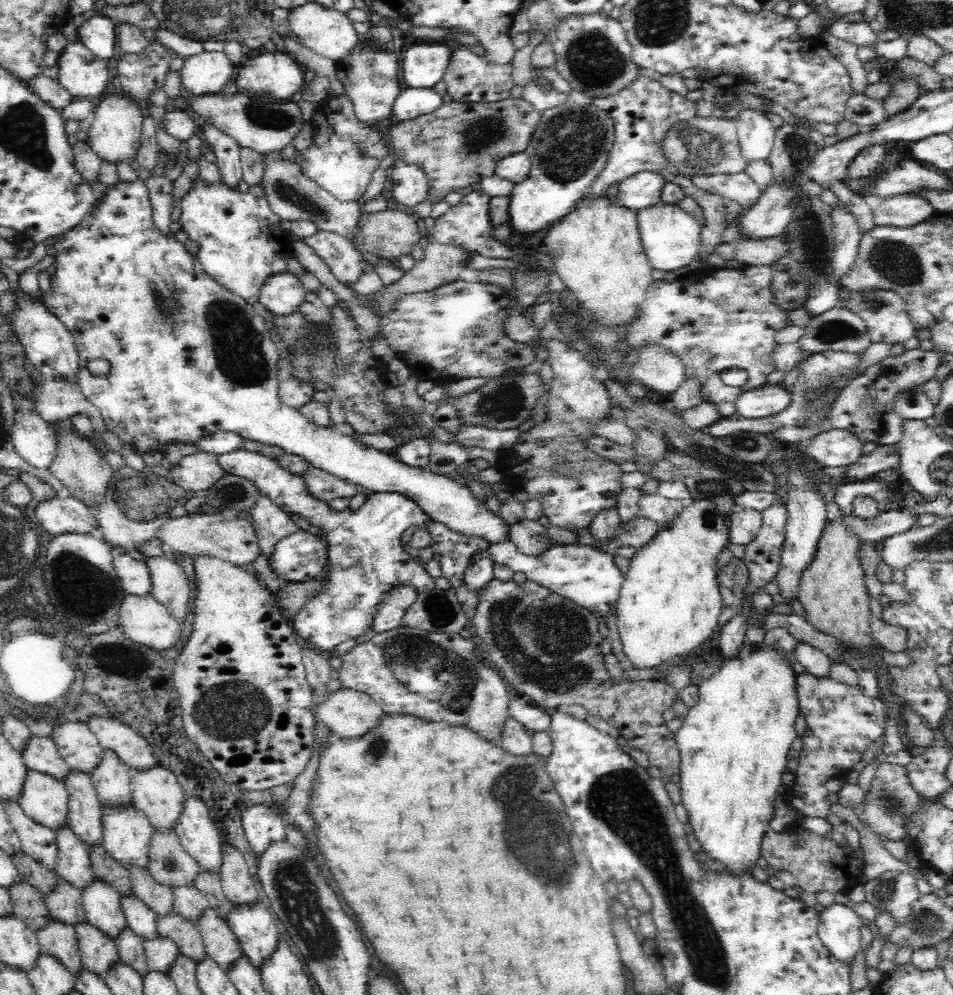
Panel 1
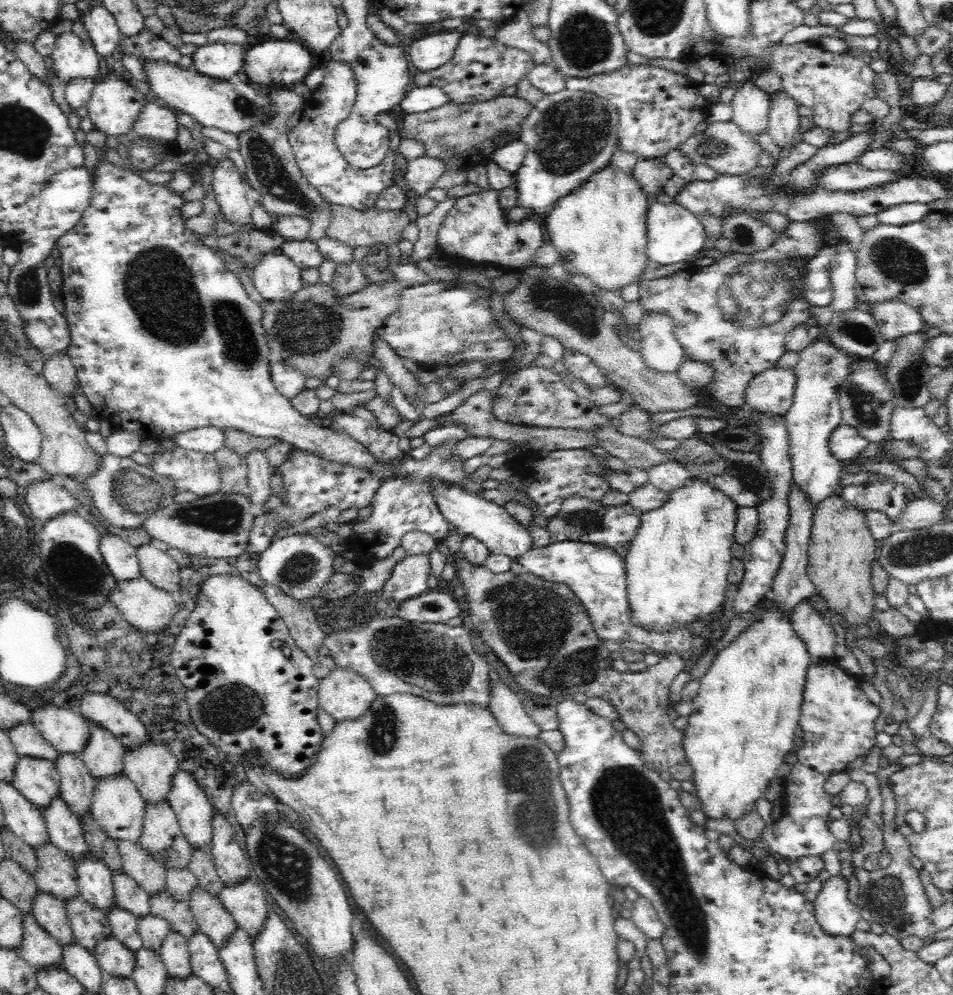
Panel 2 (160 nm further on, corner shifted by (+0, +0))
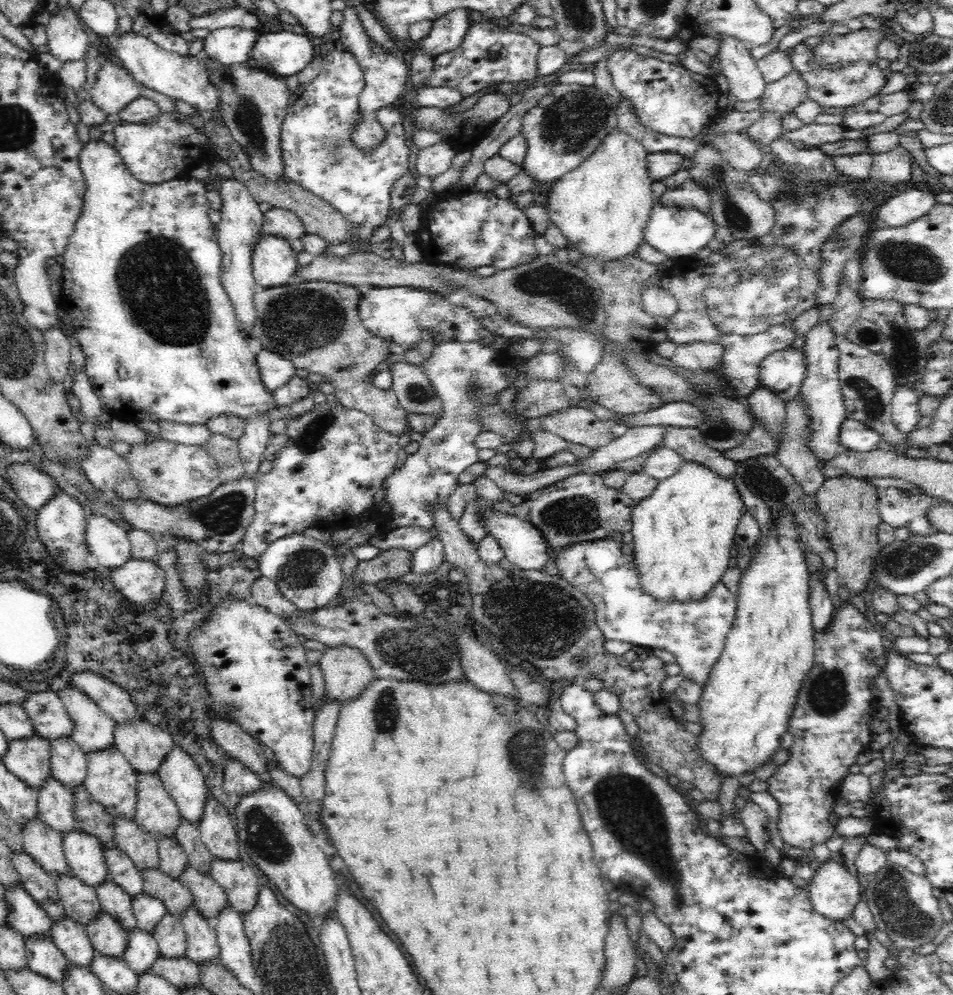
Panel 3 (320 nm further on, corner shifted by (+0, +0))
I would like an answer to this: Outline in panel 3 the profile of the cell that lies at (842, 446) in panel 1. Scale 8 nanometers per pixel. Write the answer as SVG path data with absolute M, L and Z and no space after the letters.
M847 418L841 425L840 443L842 448L854 452L870 452L882 442L882 436L860 423L858 420Z

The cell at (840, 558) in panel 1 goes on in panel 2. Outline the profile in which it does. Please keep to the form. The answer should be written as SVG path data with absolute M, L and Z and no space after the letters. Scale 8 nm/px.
M832 494L813 515L808 546L807 576L812 580L815 594L824 596L828 608L844 614L852 626L870 622L876 610L870 581L879 541L872 536L866 519L864 511L853 508L841 496Z

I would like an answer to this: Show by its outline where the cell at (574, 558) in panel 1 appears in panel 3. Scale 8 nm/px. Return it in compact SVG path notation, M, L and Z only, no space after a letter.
M610 539L568 544L556 553L560 578L581 590L592 601L596 626L604 638L620 640L649 650L661 648L675 656L681 674L692 682L704 686L709 672L720 659L728 631L736 614L737 601L723 583L708 593L704 604L672 604L672 608L656 608L652 600L640 596L636 588L636 567L633 555L625 554L622 545Z

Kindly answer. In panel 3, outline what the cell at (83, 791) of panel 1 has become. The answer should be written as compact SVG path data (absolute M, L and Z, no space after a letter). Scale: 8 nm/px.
M60 738L54 740L50 747L51 775L60 781L64 787L73 790L75 786L82 785L87 773L87 758L84 751L76 744L72 738Z

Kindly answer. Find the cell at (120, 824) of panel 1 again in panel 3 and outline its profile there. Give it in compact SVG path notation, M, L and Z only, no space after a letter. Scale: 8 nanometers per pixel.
M116 746L110 750L88 754L87 773L84 777L83 785L86 787L88 794L92 796L100 806L104 807L106 814L116 820L134 819L137 801L138 774L134 767L128 762L128 759L121 754Z

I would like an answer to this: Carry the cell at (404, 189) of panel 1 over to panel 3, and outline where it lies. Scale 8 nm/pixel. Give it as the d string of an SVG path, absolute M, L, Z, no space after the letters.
M444 143L433 144L419 150L416 160L416 172L430 179L446 172L450 168L456 150Z

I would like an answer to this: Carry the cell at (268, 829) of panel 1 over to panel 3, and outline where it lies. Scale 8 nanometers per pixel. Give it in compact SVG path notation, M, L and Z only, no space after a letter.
M226 754L223 764L223 789L229 802L238 806L239 800L262 790L262 779L244 763Z

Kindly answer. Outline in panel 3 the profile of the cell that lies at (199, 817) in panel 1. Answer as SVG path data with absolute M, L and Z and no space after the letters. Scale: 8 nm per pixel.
M175 744L162 762L158 775L177 804L181 818L189 824L199 824L209 790L196 761L182 746Z

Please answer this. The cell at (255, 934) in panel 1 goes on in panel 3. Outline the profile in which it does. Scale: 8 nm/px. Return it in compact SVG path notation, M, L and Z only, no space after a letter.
M215 858L209 865L209 874L224 889L233 909L242 916L250 915L258 903L260 887L248 861L221 862Z

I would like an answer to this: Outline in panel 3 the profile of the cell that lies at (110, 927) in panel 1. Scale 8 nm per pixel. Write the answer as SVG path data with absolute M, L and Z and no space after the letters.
M79 829L63 834L63 849L71 872L85 886L96 888L110 878L100 841Z

